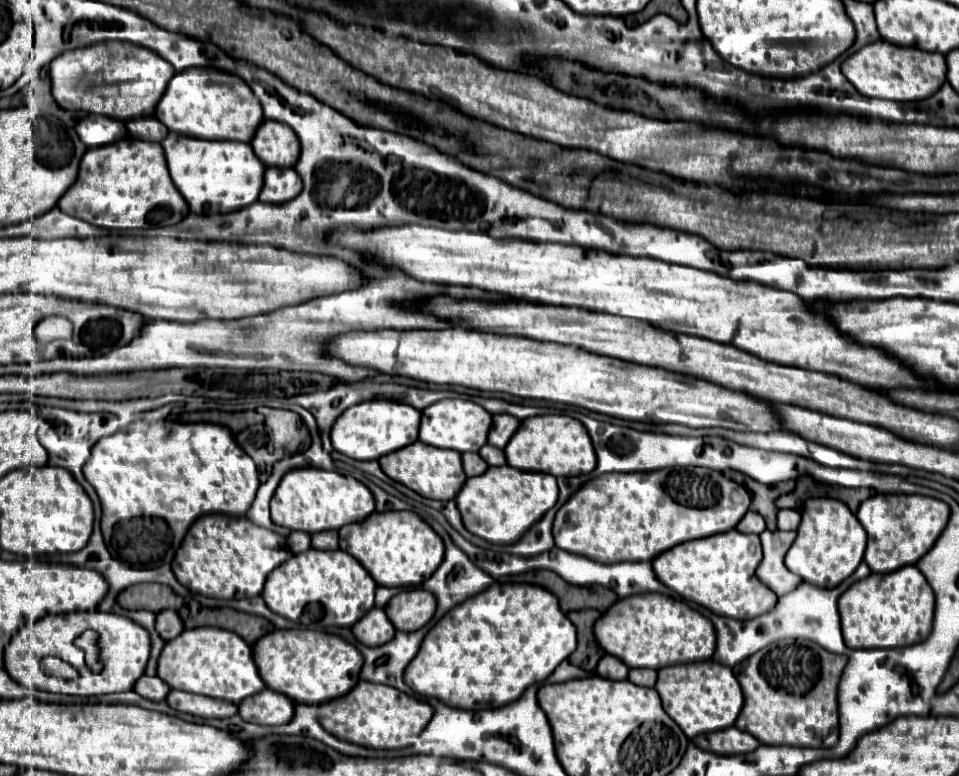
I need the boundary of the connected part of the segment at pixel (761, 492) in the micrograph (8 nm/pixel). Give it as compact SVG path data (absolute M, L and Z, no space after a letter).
M770 487L756 489L756 493L752 495L752 509L766 519L770 531L776 529L776 513L778 513L778 509L774 507L774 499L778 495L780 493L776 489L770 489Z

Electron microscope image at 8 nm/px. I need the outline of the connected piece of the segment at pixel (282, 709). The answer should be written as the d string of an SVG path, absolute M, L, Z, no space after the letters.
M262 689L238 705L238 715L258 725L284 725L294 717L294 701L278 691Z

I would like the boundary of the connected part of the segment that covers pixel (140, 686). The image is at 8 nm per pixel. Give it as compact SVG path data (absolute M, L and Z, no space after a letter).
M140 677L134 687L138 695L152 699L152 701L164 701L164 697L168 695L168 689L170 687L160 677Z

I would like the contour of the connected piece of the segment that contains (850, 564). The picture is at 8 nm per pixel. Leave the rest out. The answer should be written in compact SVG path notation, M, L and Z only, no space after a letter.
M812 497L802 507L798 537L786 553L786 567L818 587L836 587L860 565L866 549L866 531L856 515L838 499Z

